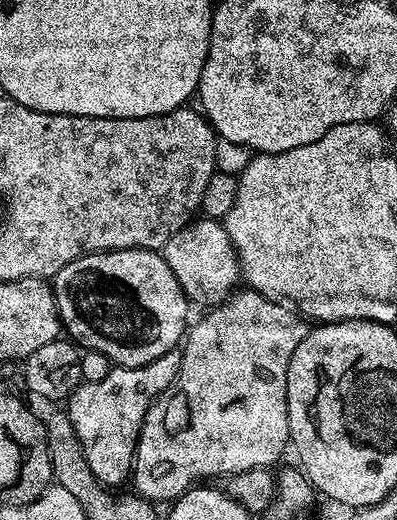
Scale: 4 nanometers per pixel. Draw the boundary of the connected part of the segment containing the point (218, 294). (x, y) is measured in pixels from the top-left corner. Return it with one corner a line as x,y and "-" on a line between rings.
195,219
176,234
172,234
172,238
168,238
160,251
168,266
172,266
176,282
180,282
184,294
191,301
199,300
205,306
217,306
239,287
238,251
232,246
222,220

